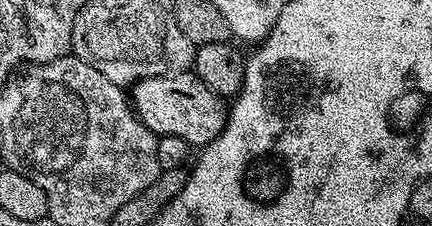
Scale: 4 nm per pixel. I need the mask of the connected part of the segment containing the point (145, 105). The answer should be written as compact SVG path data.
M192 72L144 78L131 87L130 101L132 109L136 111L137 118L142 124L146 124L146 128L153 130L157 136L161 134L182 136L182 140L186 140L194 148L209 146L220 135L228 119L229 107L226 105L225 99L214 92L210 92L210 88L206 88L206 84L202 84L202 80Z

